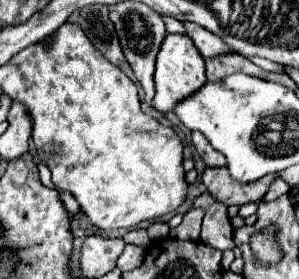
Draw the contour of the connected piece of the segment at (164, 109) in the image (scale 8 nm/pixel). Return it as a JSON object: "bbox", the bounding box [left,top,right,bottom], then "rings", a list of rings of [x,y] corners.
{"bbox":[153,33,207,115],"rings":[[[167,33],[167,37],[161,45],[161,53],[157,55],[157,69],[155,69],[155,89],[157,89],[157,93],[153,97],[155,109],[163,115],[171,113],[177,103],[181,103],[183,99],[197,93],[205,83],[207,83],[205,61],[201,61],[201,53],[197,53],[197,47],[193,45],[193,41],[189,41],[187,35]]]}

